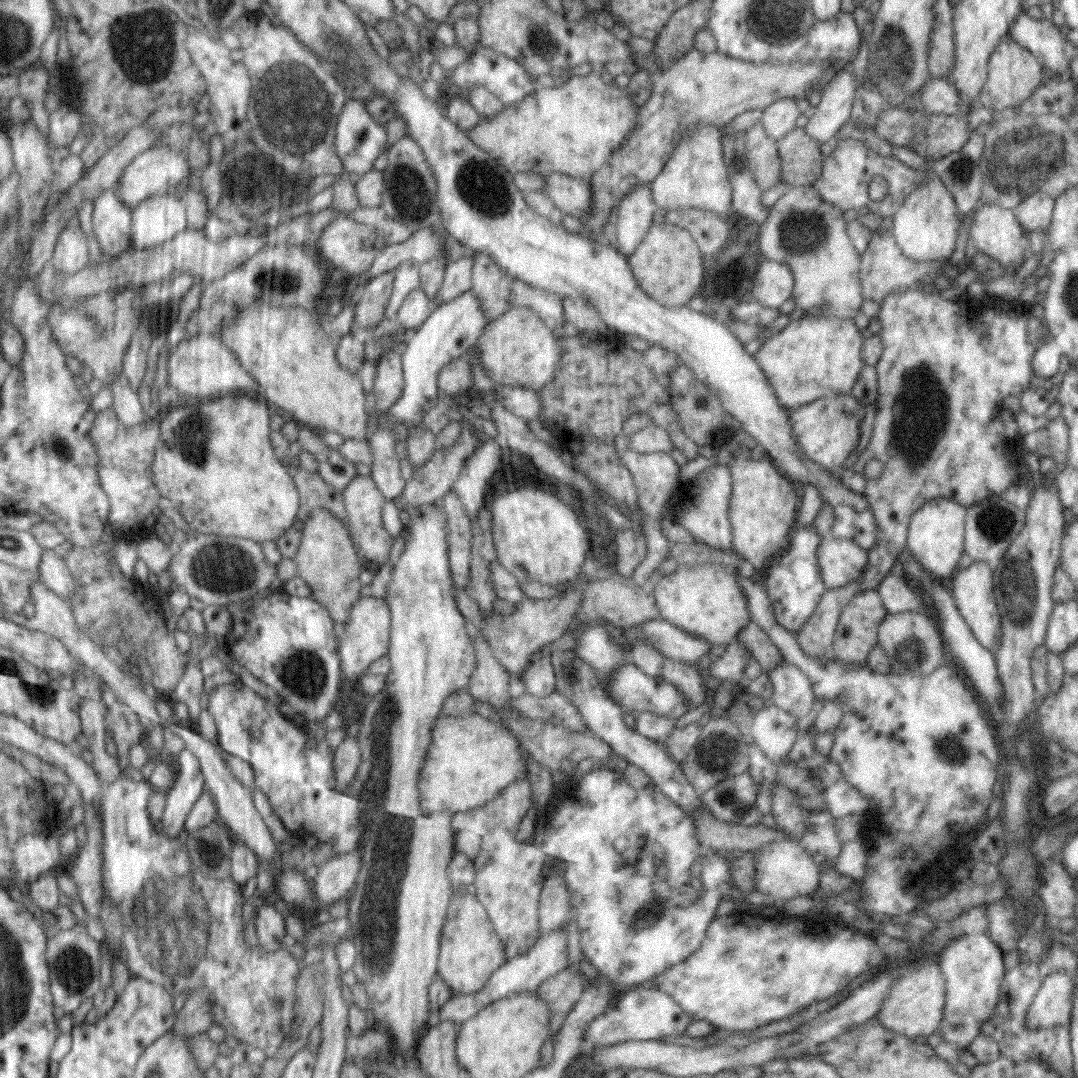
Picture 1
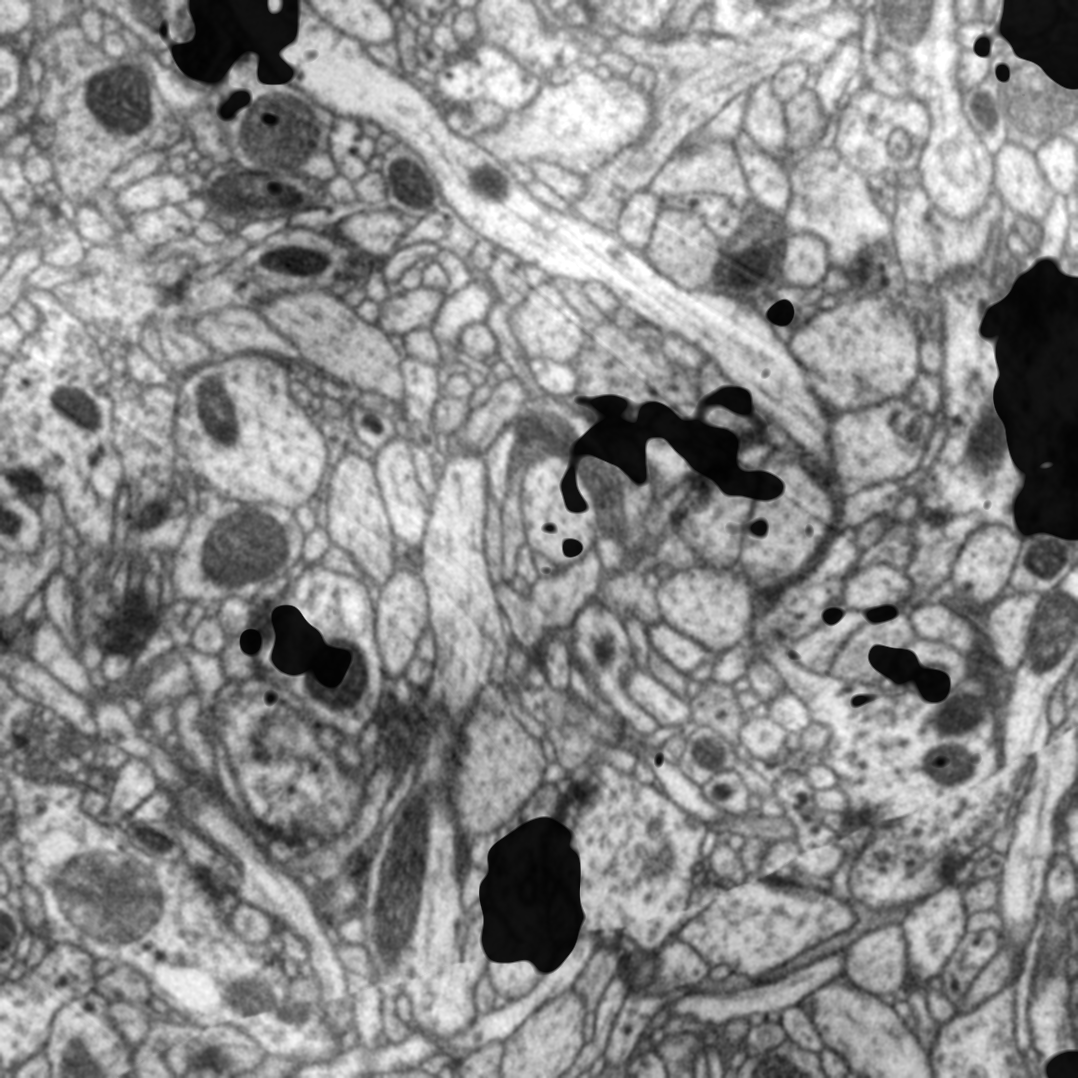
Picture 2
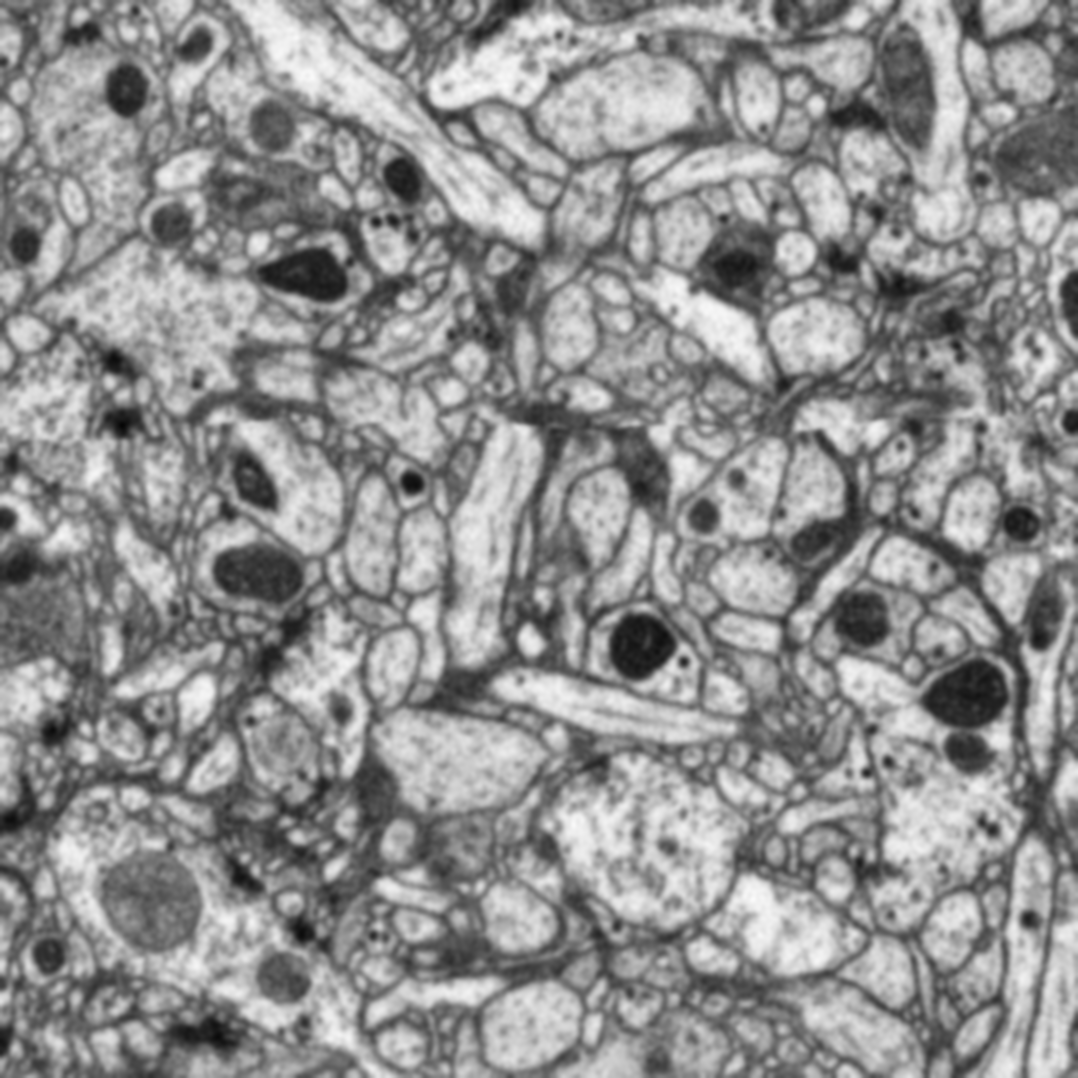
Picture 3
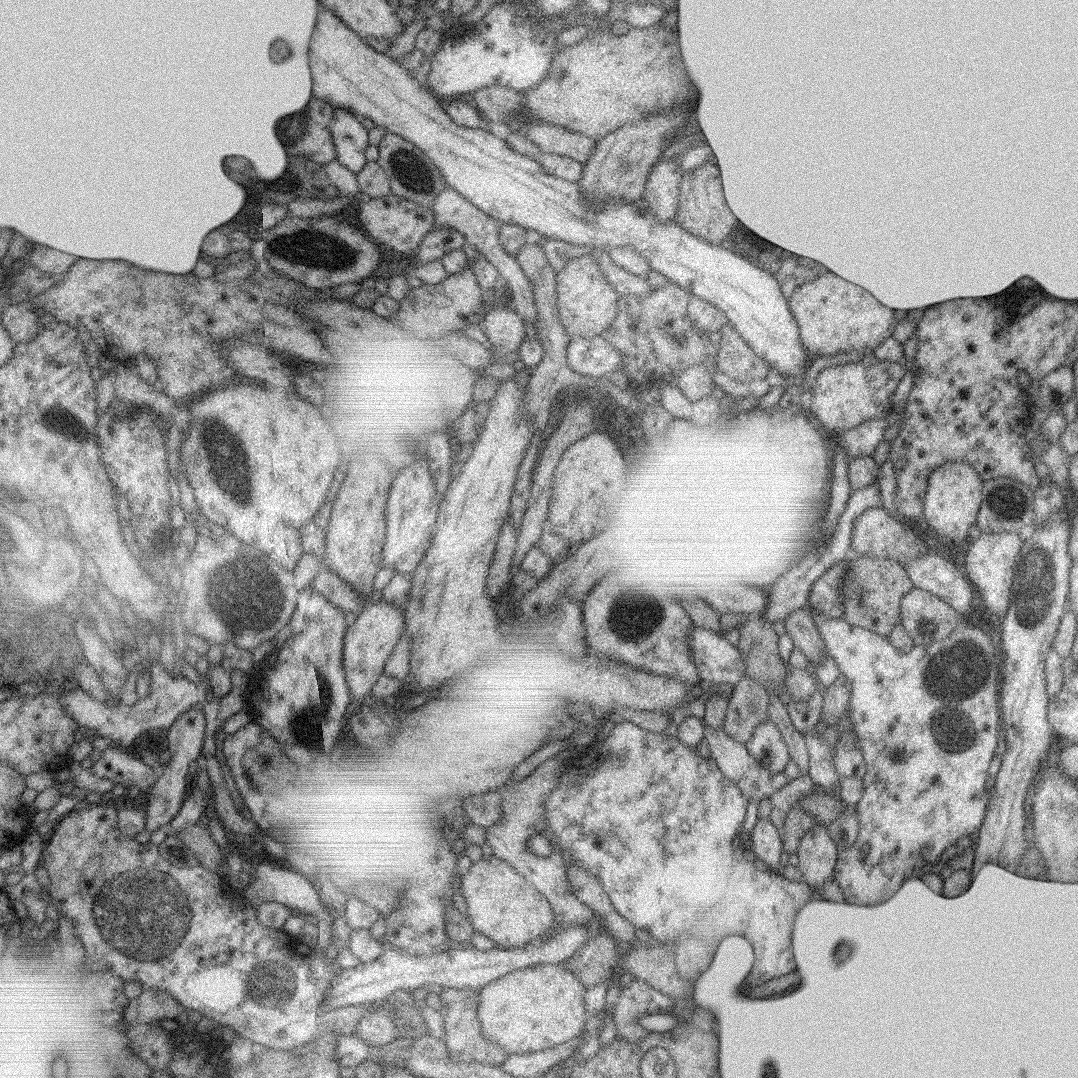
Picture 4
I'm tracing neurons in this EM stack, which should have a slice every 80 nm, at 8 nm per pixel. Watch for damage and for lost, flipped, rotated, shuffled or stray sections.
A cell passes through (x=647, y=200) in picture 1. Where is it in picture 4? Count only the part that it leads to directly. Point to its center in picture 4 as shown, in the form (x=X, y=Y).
(x=661, y=189)

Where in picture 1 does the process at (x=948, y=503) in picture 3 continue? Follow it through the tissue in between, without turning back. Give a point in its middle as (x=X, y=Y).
(x=936, y=531)

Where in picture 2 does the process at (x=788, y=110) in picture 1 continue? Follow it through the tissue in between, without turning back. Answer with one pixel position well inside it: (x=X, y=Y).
(x=789, y=81)

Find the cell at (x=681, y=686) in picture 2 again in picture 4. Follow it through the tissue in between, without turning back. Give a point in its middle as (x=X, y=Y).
(x=702, y=616)

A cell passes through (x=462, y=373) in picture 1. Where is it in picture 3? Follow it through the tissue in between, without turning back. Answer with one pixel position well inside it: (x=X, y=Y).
(x=469, y=361)

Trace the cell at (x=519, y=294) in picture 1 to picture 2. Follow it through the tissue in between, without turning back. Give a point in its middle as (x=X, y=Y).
(x=571, y=290)

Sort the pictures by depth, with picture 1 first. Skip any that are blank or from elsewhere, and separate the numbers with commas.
1, 2, 4, 3

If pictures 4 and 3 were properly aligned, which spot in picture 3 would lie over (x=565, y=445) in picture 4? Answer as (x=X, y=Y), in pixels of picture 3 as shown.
(x=570, y=482)

